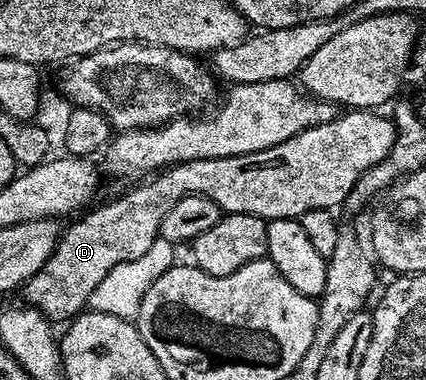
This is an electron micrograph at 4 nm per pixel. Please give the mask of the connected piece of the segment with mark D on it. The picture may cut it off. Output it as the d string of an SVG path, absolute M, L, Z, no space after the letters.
M355 109L343 114L343 117L342 114L336 115L328 123L320 123L316 127L300 131L292 139L284 139L284 143L268 147L264 151L220 159L180 161L151 176L147 185L138 185L107 205L95 204L86 211L91 213L83 212L77 218L79 221L75 225L70 225L67 229L65 226L44 267L40 267L40 271L36 271L36 275L32 275L32 279L26 281L25 304L39 309L54 323L66 323L77 317L87 306L100 279L104 279L104 275L108 275L112 267L128 263L132 259L140 259L140 255L144 255L144 251L148 251L148 247L152 247L152 243L158 238L160 219L164 219L164 215L168 215L168 211L172 211L172 207L188 195L204 195L212 199L221 207L223 214L256 215L265 222L289 217L301 219L304 211L313 209L337 210L337 205L349 198L352 187L356 187L360 175L364 175L364 171L368 171L388 156L395 134L393 120L389 116L381 117L381 112Z

